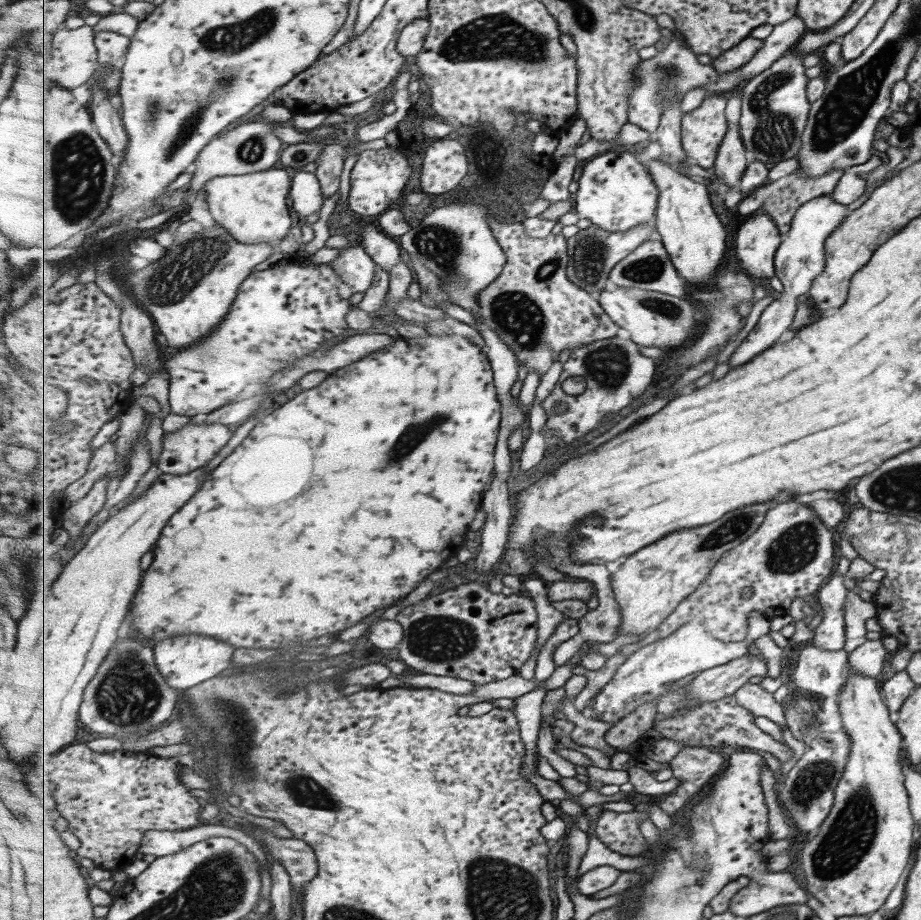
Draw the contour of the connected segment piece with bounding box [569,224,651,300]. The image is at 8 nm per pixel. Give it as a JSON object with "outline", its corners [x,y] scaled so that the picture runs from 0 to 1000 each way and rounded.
{"outline":[[[694,243],[681,252],[661,252],[650,246],[640,250],[631,249],[626,257],[618,259],[618,278],[622,278],[622,283],[618,283],[618,305],[649,326],[658,313],[663,311],[662,299],[669,288],[700,264],[706,254],[704,243]]]}

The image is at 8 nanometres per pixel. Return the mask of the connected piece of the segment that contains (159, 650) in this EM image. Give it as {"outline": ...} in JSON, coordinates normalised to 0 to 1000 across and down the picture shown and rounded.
{"outline":[[[215,689],[192,690],[167,700],[170,725],[174,726],[183,745],[195,751],[213,747],[216,742],[233,737],[236,733],[246,728],[253,720],[255,707],[257,707],[255,702],[242,698],[240,695],[236,696],[233,692]]]}

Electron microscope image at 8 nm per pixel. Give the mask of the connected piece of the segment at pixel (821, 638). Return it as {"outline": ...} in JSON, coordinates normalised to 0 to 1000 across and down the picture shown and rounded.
{"outline":[[[904,624],[904,628],[887,643],[893,673],[882,685],[881,698],[885,704],[911,707],[916,703],[916,660],[920,641],[915,638],[915,625]]]}

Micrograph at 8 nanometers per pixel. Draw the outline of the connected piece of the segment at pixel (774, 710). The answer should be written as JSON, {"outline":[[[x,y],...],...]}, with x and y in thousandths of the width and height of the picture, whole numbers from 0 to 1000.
{"outline":[[[809,743],[799,752],[799,757],[800,763],[815,772],[820,778],[831,778],[844,788],[848,787],[857,792],[850,765],[841,763],[839,753],[828,750],[824,743]]]}

